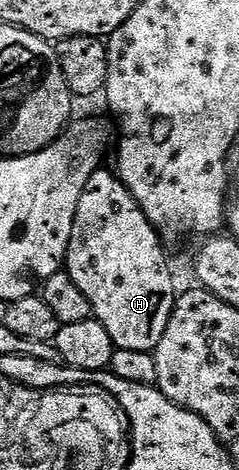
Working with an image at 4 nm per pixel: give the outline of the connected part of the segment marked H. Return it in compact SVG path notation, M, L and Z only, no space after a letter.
M97 170L93 177L89 177L89 185L85 185L81 201L77 201L77 217L73 221L65 269L69 277L73 277L77 289L85 293L93 318L105 327L116 348L154 352L175 308L175 279L171 276L171 267L167 264L166 253L163 252L164 240L155 226L147 220L118 174L114 170L107 170Z

